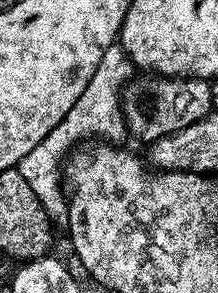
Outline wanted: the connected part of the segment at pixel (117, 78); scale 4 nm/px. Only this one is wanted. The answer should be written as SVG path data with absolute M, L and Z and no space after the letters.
M121 43L108 46L108 50L104 50L104 58L100 58L100 66L96 66L96 74L92 74L92 82L88 82L88 86L84 86L84 94L76 98L76 106L72 106L72 110L68 110L68 114L64 114L64 118L52 126L48 138L32 146L32 150L28 150L28 154L24 154L18 164L18 172L24 182L32 186L36 198L40 198L51 224L66 226L70 222L70 201L67 193L62 193L64 161L70 153L83 142L122 142L125 141L122 139L127 139L126 120L122 116L122 89L135 72L134 64L122 49Z

